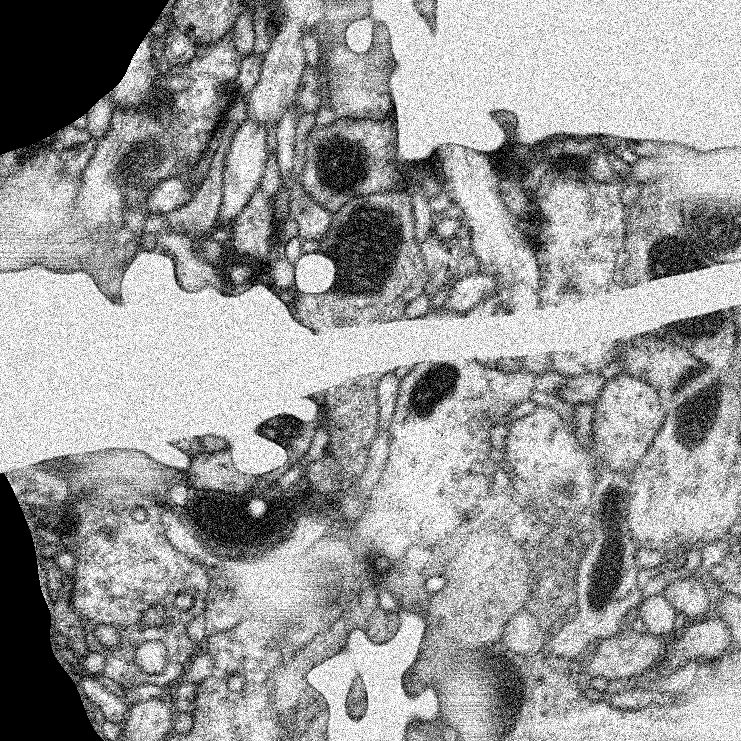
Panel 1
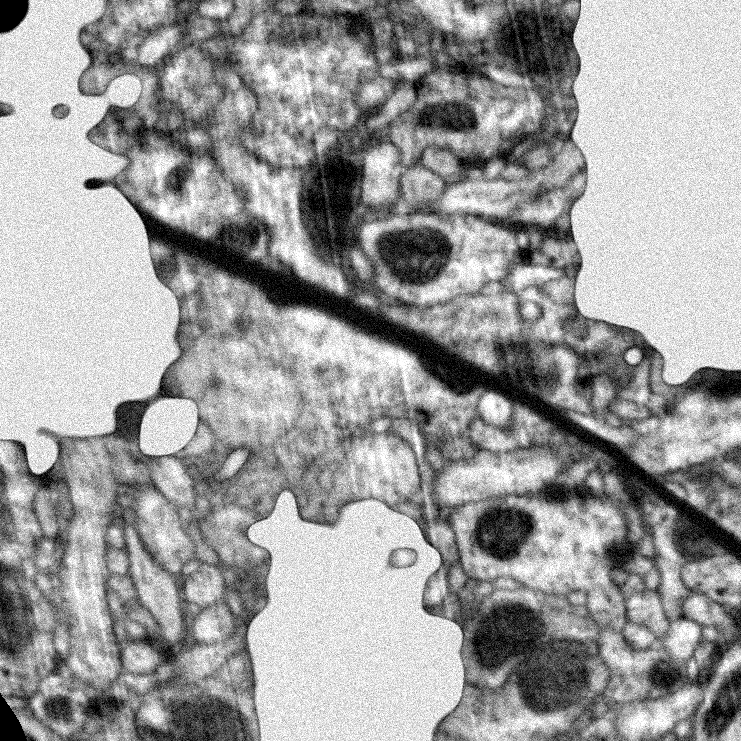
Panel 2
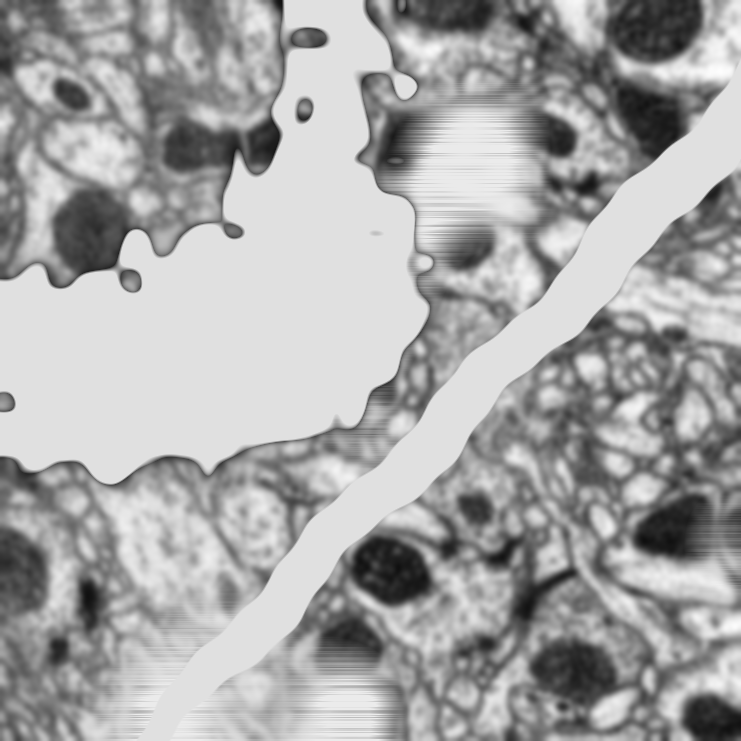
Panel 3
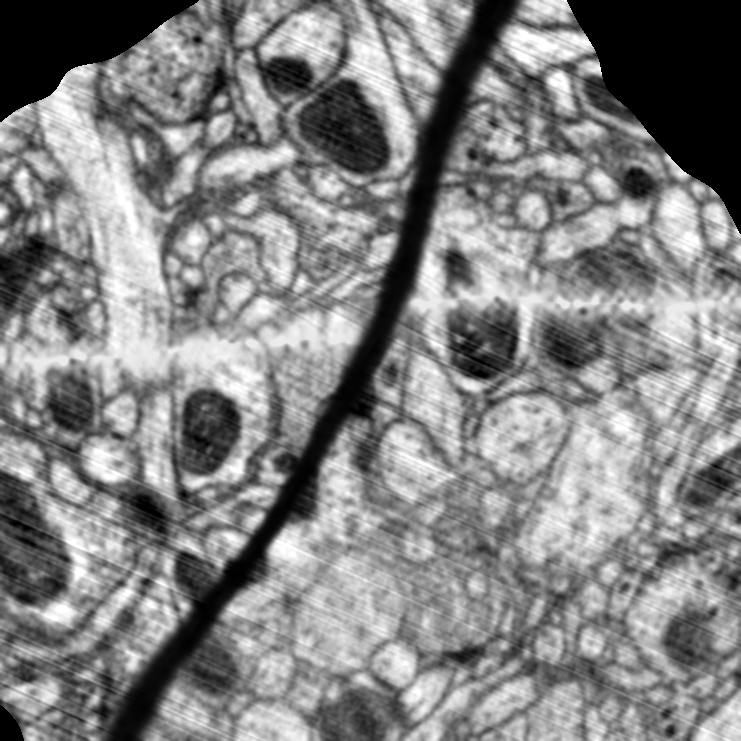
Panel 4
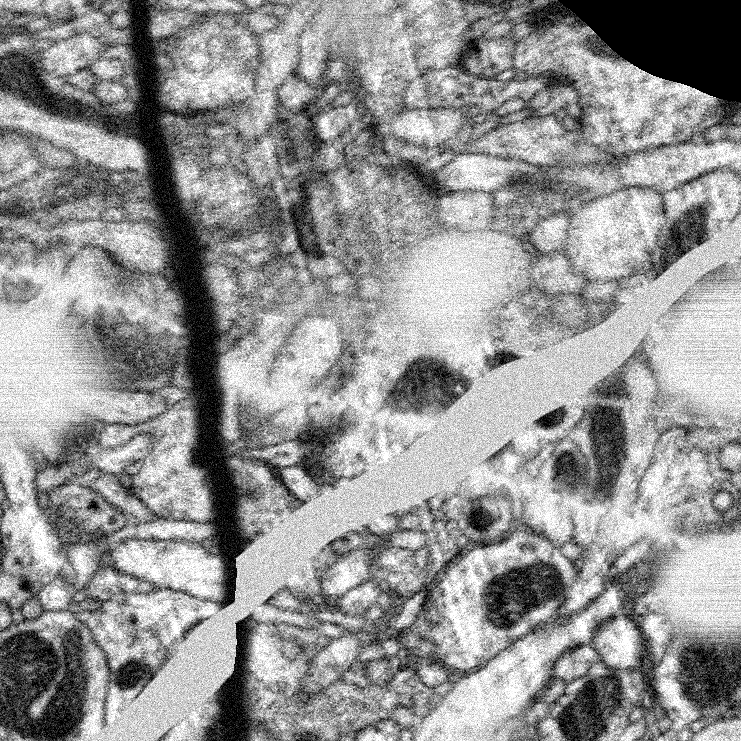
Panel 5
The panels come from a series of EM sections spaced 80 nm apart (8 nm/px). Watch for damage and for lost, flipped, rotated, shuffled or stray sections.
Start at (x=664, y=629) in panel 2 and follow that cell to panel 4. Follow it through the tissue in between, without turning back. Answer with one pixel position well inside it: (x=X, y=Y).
(x=532, y=209)

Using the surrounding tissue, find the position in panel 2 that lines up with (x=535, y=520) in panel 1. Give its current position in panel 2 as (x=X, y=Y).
(x=310, y=463)

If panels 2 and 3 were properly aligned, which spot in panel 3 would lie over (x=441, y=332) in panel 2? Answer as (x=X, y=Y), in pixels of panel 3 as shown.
(x=444, y=315)

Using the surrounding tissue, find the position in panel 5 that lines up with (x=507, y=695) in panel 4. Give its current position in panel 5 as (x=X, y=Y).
(x=404, y=117)

